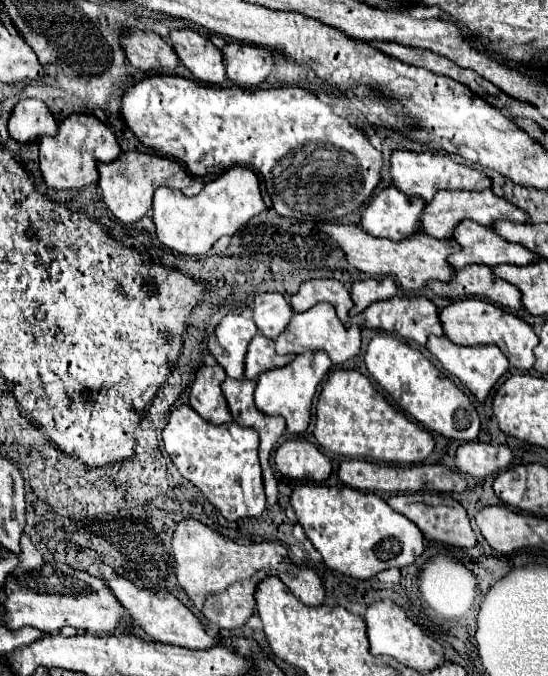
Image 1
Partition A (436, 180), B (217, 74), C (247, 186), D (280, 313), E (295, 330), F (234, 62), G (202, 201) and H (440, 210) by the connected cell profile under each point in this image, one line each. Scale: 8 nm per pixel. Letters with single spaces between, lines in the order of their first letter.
A
B
C G
D
E
F
H

